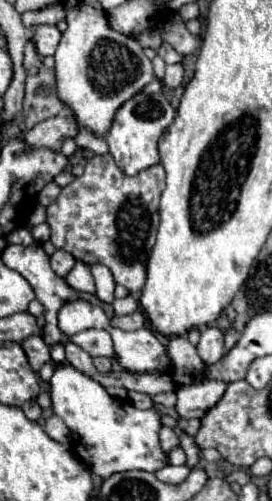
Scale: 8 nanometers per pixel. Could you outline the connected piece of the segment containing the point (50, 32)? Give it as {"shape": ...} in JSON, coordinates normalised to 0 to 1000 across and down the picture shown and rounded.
{"shape":[[[176,50],[132,54],[125,90],[132,90],[140,110],[162,110],[162,114],[199,110],[199,102],[213,94],[213,82],[221,82],[221,62],[206,54],[176,54]]]}

